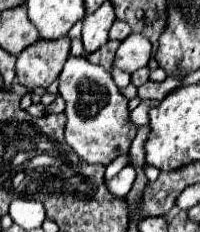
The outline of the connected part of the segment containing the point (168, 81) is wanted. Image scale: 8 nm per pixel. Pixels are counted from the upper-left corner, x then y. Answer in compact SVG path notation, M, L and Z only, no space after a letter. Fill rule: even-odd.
M169 76L169 78L165 78L161 84L157 84L157 82L147 82L147 84L143 84L143 86L137 88L137 96L139 96L141 100L163 100L177 84L181 84L181 80L183 80L183 78Z

